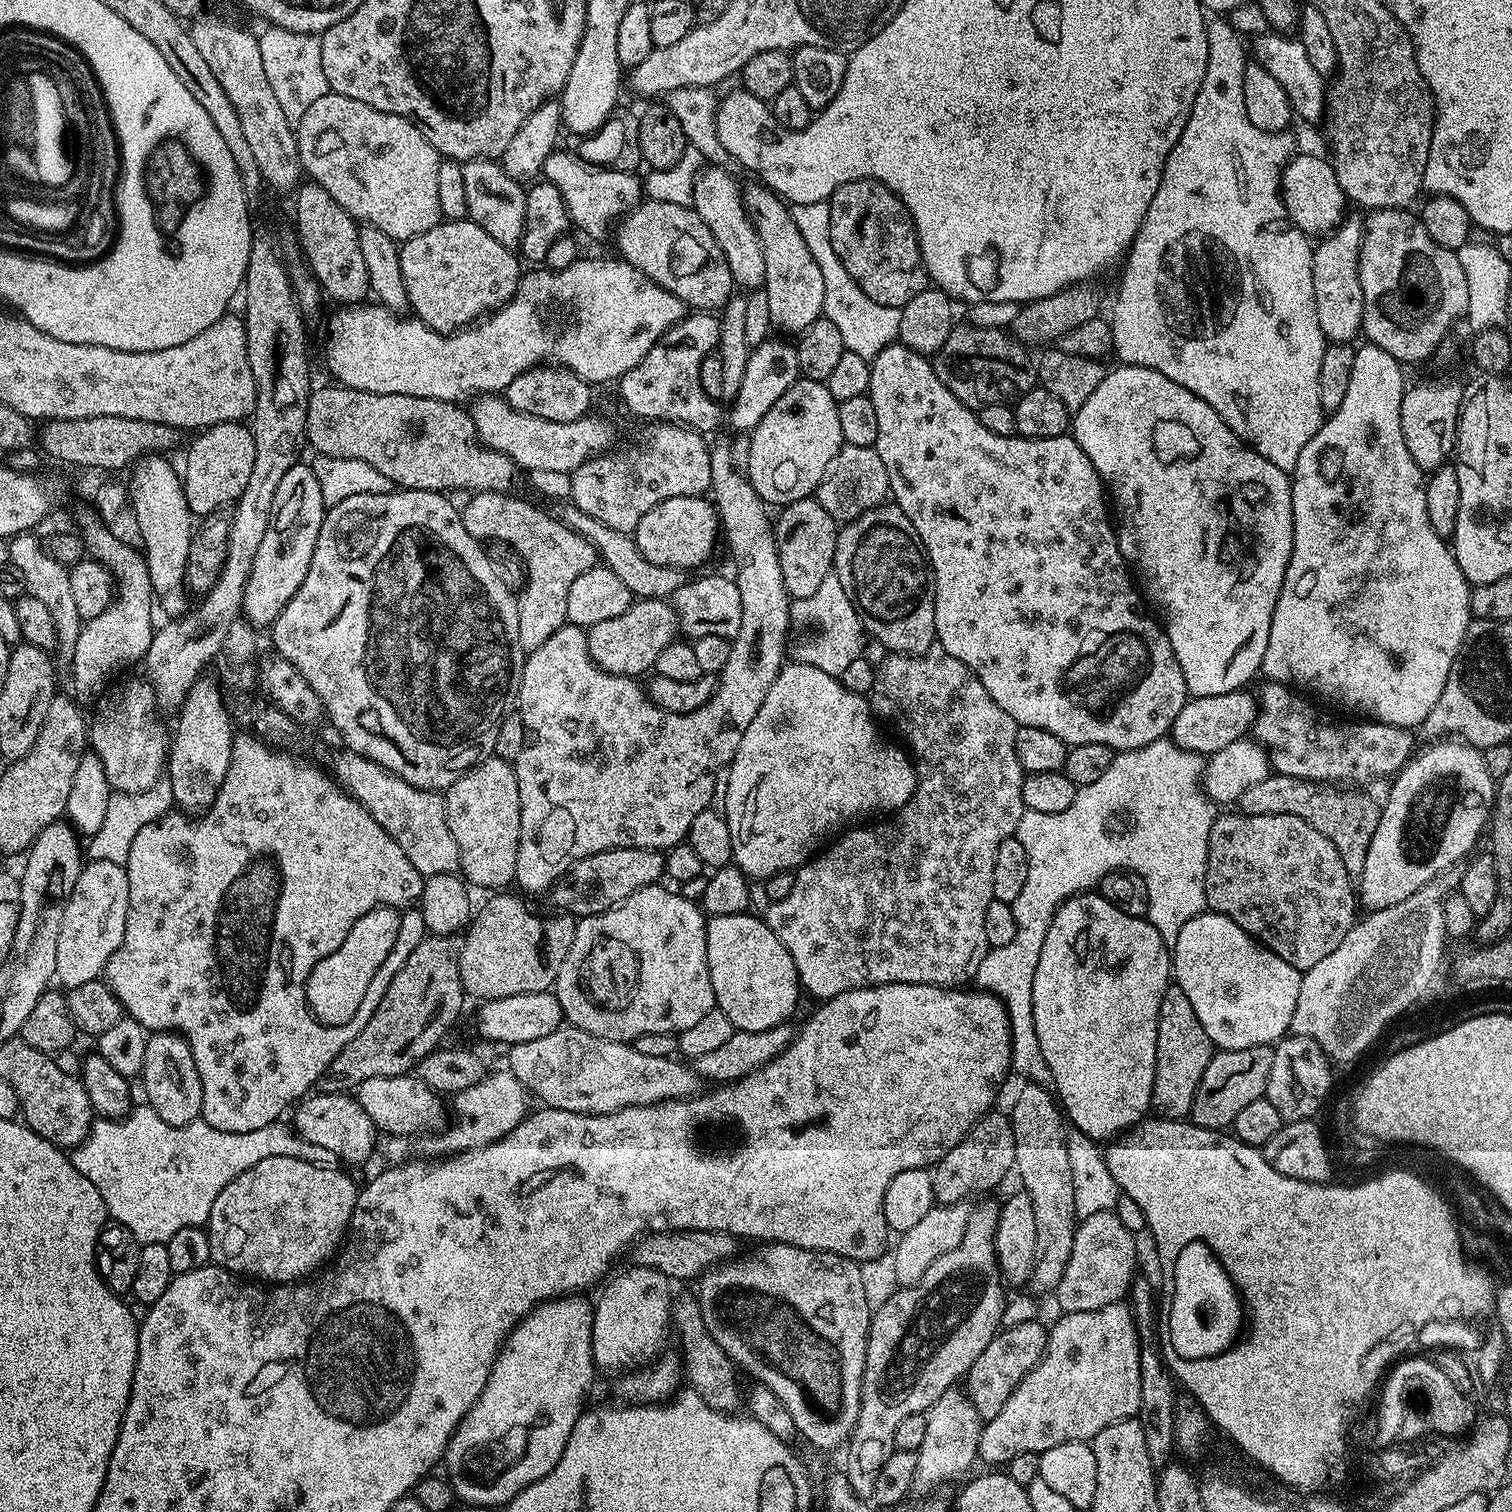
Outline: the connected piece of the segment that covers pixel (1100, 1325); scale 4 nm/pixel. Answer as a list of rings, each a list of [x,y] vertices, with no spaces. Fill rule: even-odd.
[[[1121,1302],[1102,1306],[1102,1310],[1093,1312],[1066,1312],[1059,1318],[1061,1320],[1056,1325],[1048,1328],[1048,1345],[1044,1351],[1044,1357],[1034,1366],[1034,1370],[1030,1370],[1030,1374],[1026,1374],[1026,1378],[1022,1378],[1022,1382],[1014,1390],[1014,1394],[1010,1394],[1010,1398],[1006,1398],[1006,1406],[1002,1406],[1002,1410],[998,1410],[998,1414],[994,1414],[994,1418],[987,1420],[981,1427],[979,1459],[985,1460],[988,1466],[1004,1466],[1007,1465],[1010,1458],[1014,1458],[1014,1454],[1026,1454],[1027,1452],[1039,1454],[1050,1450],[1050,1446],[1062,1446],[1062,1442],[1074,1442],[1075,1440],[1090,1442],[1108,1424],[1113,1424],[1116,1420],[1127,1420],[1139,1413],[1140,1399],[1142,1398],[1140,1335],[1136,1333],[1136,1318],[1132,1314],[1131,1307],[1127,1303]]]

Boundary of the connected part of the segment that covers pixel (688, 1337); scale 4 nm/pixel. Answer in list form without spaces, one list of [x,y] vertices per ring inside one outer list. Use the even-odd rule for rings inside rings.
[[[695,1291],[679,1292],[672,1294],[672,1319],[674,1332],[680,1335],[680,1348],[684,1351],[683,1359],[686,1361],[686,1376],[690,1379],[690,1386],[712,1408],[719,1408],[721,1412],[735,1413],[736,1408],[742,1404],[742,1388],[736,1385],[736,1372],[733,1360],[714,1342],[714,1338],[706,1330],[700,1302]],[[688,1359],[688,1364],[687,1360]],[[689,1368],[689,1372],[688,1372]],[[736,1371],[736,1372],[735,1372]]]

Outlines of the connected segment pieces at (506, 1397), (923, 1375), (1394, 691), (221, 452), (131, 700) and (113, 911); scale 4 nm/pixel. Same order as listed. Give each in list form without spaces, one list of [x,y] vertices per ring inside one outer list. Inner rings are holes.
[[[572,1294],[567,1298],[545,1300],[529,1316],[518,1321],[497,1352],[482,1394],[461,1418],[442,1457],[443,1463],[448,1463],[447,1475],[455,1495],[461,1501],[464,1499],[465,1505],[507,1506],[519,1492],[526,1490],[526,1486],[538,1482],[558,1466],[562,1450],[566,1450],[566,1442],[570,1442],[574,1422],[578,1422],[581,1412],[585,1411],[584,1399],[588,1396],[592,1375],[598,1372],[596,1363],[592,1361],[594,1304],[586,1297]]]
[[[984,1200],[977,1208],[973,1207],[968,1213],[966,1234],[962,1234],[962,1242],[958,1242],[950,1254],[942,1254],[942,1258],[935,1260],[917,1284],[897,1287],[897,1292],[881,1308],[877,1307],[873,1311],[860,1391],[860,1413],[852,1435],[846,1441],[848,1453],[842,1465],[842,1471],[854,1494],[872,1497],[878,1473],[886,1458],[890,1458],[890,1454],[896,1451],[894,1429],[898,1422],[910,1414],[927,1413],[932,1404],[938,1402],[938,1398],[942,1398],[942,1394],[946,1394],[957,1383],[959,1376],[960,1379],[967,1377],[978,1354],[990,1346],[1001,1327],[1006,1309],[1006,1281],[1000,1275],[1000,1264],[996,1260],[996,1227],[999,1217],[1000,1204],[997,1201]]]
[[[1371,342],[1365,345],[1365,348],[1362,346],[1356,348],[1354,370],[1350,372],[1350,386],[1346,390],[1346,398],[1342,398],[1342,406],[1338,406],[1338,410],[1325,419],[1318,434],[1314,434],[1314,438],[1310,438],[1310,442],[1302,446],[1302,454],[1298,454],[1296,469],[1290,474],[1292,557],[1272,615],[1262,672],[1263,675],[1268,675],[1269,681],[1303,690],[1313,697],[1321,696],[1321,698],[1316,698],[1321,701],[1329,700],[1332,704],[1341,704],[1342,707],[1352,711],[1349,713],[1375,720],[1378,724],[1393,724],[1416,730],[1426,718],[1426,714],[1434,710],[1434,702],[1442,698],[1446,678],[1454,666],[1457,654],[1460,653],[1460,647],[1464,644],[1464,635],[1468,632],[1468,626],[1474,619],[1472,588],[1462,574],[1445,537],[1439,536],[1434,526],[1430,526],[1430,514],[1426,514],[1426,490],[1424,489],[1426,473],[1410,456],[1410,450],[1406,448],[1406,438],[1402,432],[1402,400],[1406,391],[1405,369],[1399,360],[1386,354],[1386,350],[1382,350]]]
[[[234,420],[205,428],[197,436],[182,467],[183,487],[193,517],[208,518],[224,510],[220,508],[235,505],[246,490],[256,458],[254,438],[247,423]]]
[[[147,679],[128,680],[112,697],[99,701],[100,709],[96,712],[96,717],[90,720],[90,748],[101,760],[105,768],[106,778],[112,790],[118,792],[129,792],[138,794],[150,790],[156,784],[161,783],[166,772],[166,765],[169,760],[170,732],[164,729],[164,724],[156,720],[158,705],[156,703],[156,692],[152,689],[151,683]]]
[[[88,860],[81,867],[78,882],[74,882],[74,890],[66,902],[66,910],[62,914],[62,930],[58,934],[58,966],[55,979],[64,983],[65,989],[82,986],[82,982],[99,980],[103,977],[106,962],[122,946],[126,934],[126,920],[130,906],[130,882],[125,865],[101,860]]]

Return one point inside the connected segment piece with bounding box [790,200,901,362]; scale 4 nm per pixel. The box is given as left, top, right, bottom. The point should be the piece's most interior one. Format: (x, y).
(866, 326)

